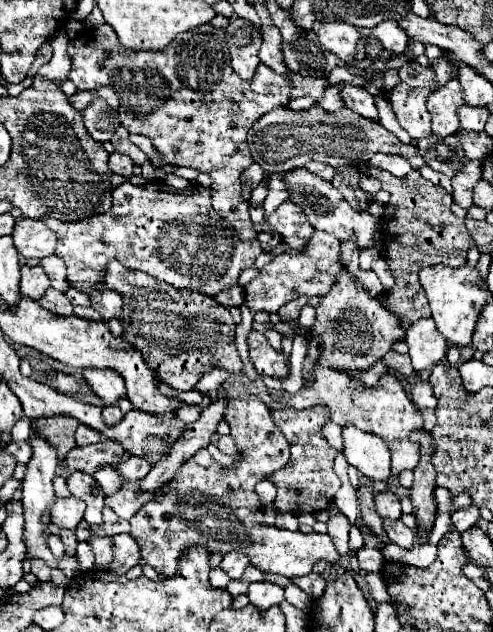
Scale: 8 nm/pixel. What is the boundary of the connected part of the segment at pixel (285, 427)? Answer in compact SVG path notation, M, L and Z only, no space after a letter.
M281 408L271 410L273 422L277 428L281 428L283 436L290 443L290 459L285 467L269 476L269 480L277 486L277 498L275 506L281 512L309 512L315 514L319 510L325 510L331 502L335 492L341 488L341 480L337 478L333 470L335 456L339 454L335 448L329 446L329 442L321 436L321 426L329 422L327 408L309 408L309 410L295 410L295 408Z

